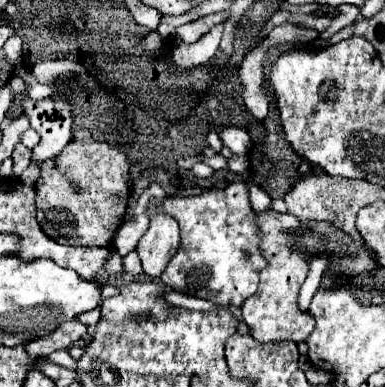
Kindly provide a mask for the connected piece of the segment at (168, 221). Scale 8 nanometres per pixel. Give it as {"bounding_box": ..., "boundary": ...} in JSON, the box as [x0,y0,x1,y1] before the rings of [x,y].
{"bounding_box":[137,198,179,278],"boundary":[[[153,198],[149,202],[147,214],[151,224],[137,244],[137,254],[141,258],[143,272],[151,278],[161,276],[165,264],[179,248],[179,224],[171,214],[159,210],[161,202],[163,198]]]}

